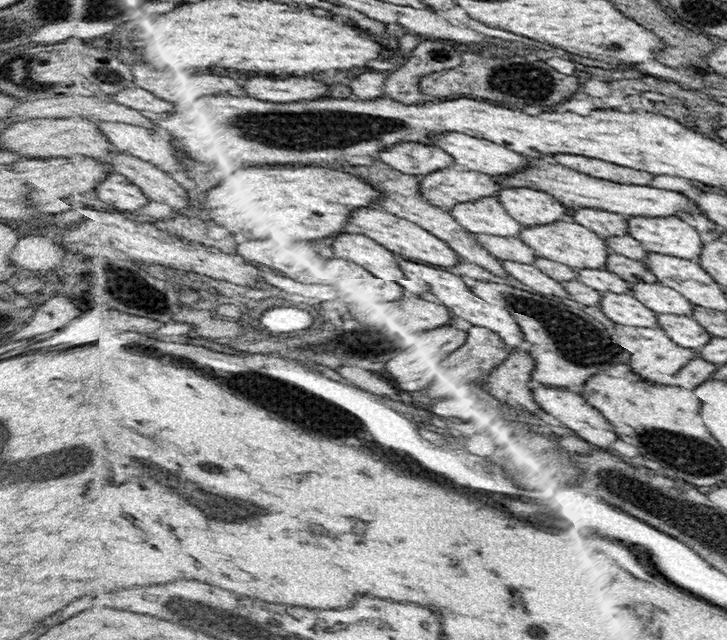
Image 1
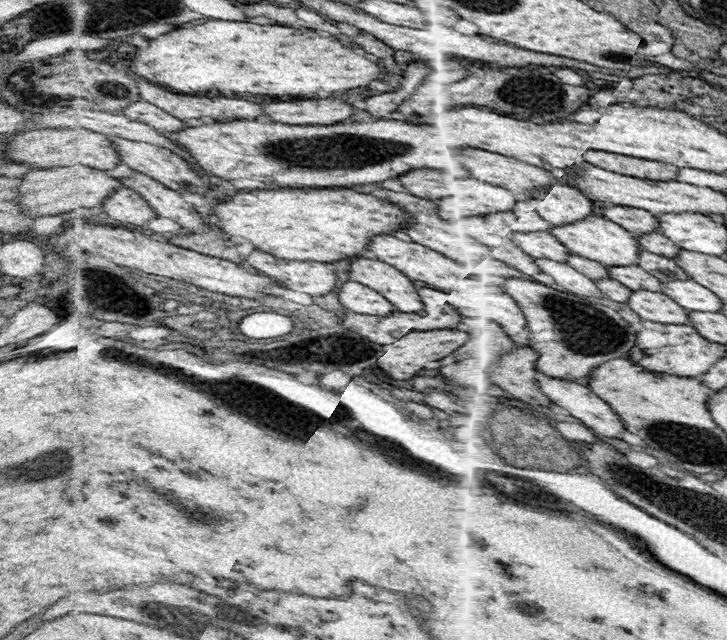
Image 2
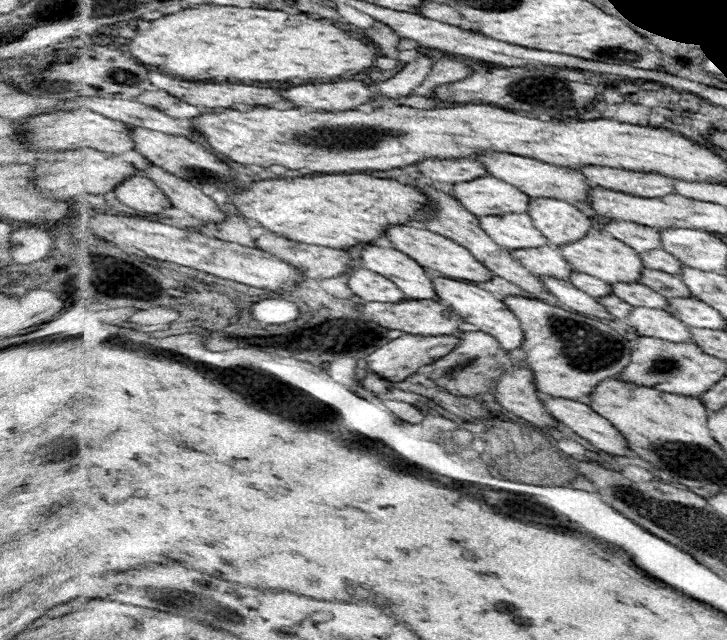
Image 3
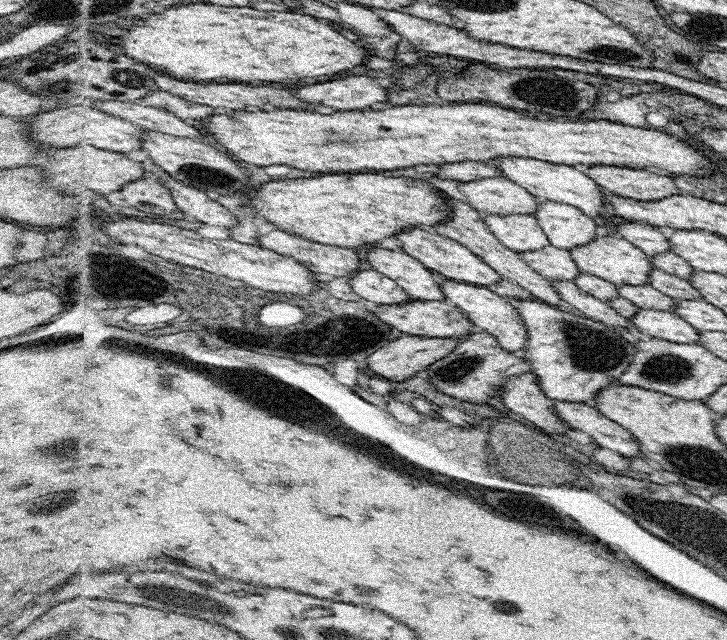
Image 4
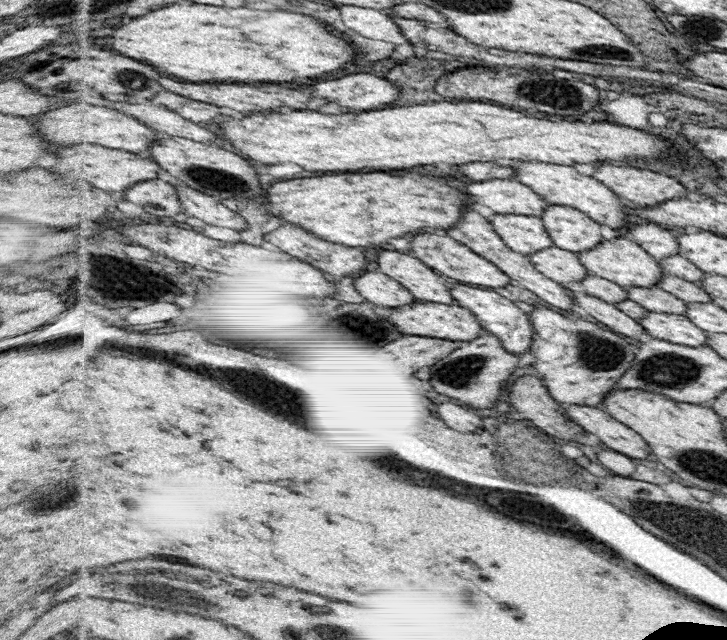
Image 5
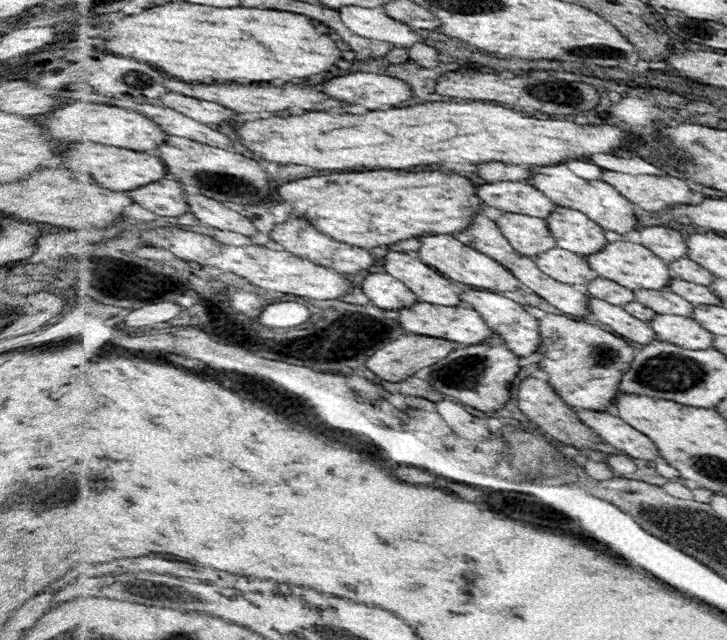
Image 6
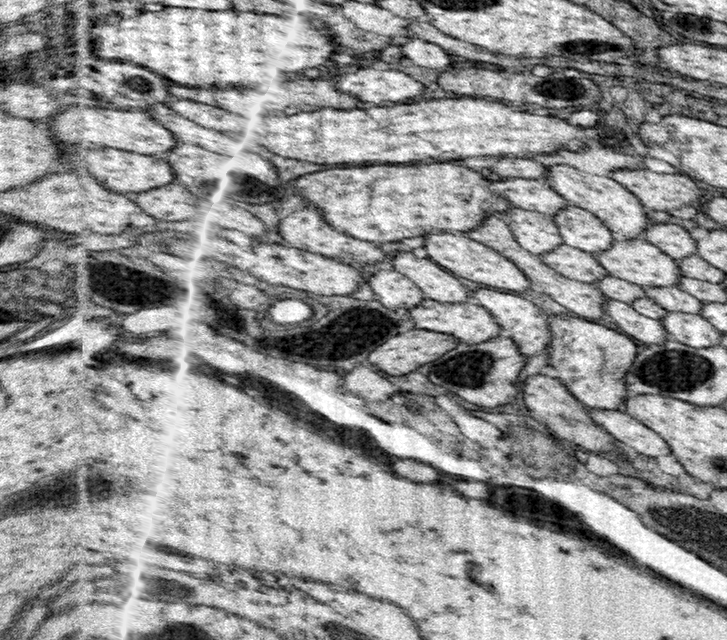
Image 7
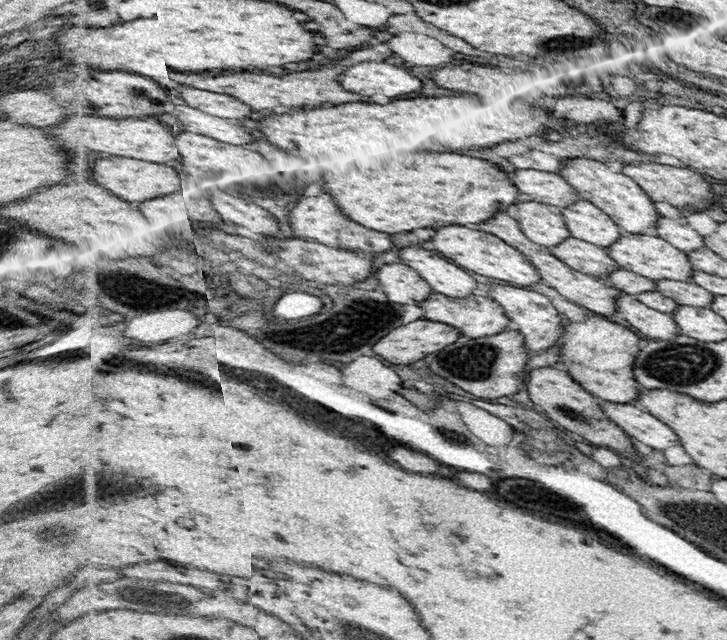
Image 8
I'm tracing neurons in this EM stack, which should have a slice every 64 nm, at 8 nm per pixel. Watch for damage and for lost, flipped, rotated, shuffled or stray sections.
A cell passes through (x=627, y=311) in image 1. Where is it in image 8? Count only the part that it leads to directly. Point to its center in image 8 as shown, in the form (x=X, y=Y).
(x=703, y=325)

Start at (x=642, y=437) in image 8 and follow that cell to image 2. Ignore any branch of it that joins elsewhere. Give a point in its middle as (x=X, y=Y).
(x=582, y=403)

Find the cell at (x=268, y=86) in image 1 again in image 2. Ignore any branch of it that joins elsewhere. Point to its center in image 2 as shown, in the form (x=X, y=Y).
(x=304, y=112)

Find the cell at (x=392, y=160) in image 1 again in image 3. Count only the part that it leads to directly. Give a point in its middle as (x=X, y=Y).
(x=461, y=170)

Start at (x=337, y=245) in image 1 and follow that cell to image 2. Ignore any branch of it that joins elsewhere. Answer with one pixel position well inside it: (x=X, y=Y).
(x=394, y=284)

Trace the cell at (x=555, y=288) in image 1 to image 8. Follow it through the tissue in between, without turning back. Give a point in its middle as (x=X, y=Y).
(x=653, y=325)

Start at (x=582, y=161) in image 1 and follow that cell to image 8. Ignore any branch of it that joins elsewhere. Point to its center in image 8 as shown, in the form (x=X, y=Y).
(x=676, y=186)

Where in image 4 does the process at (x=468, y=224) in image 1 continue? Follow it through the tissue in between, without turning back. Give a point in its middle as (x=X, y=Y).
(x=520, y=233)

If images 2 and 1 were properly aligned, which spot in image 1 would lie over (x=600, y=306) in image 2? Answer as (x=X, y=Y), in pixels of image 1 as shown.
(x=579, y=311)

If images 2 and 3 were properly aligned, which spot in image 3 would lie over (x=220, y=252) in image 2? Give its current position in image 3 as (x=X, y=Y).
(x=226, y=238)

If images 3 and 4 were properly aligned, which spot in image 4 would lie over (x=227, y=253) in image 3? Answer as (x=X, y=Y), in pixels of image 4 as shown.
(x=227, y=253)

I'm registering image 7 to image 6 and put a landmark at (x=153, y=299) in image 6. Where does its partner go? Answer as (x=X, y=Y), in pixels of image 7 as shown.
(x=152, y=304)

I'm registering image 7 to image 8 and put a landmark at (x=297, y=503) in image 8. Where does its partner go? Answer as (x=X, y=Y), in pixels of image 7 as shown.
(x=295, y=511)

